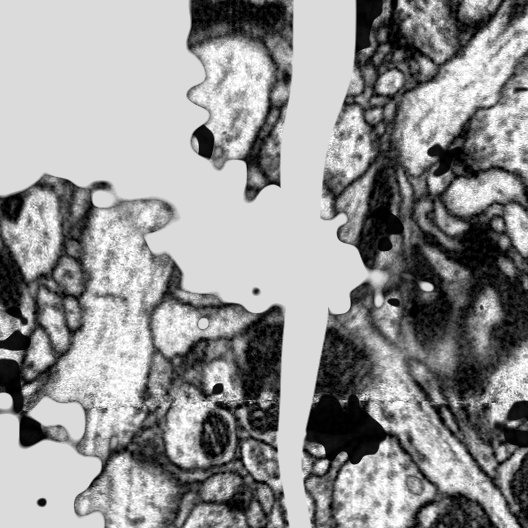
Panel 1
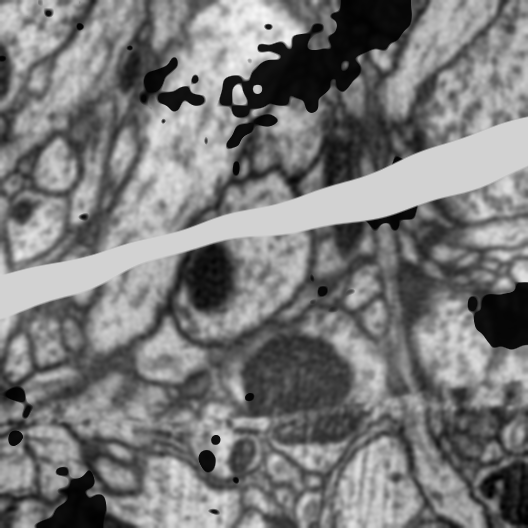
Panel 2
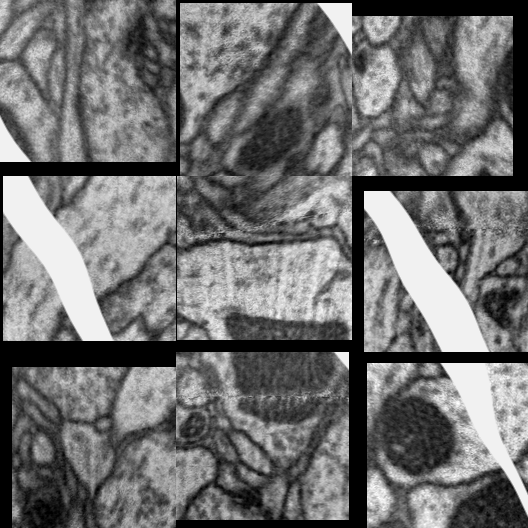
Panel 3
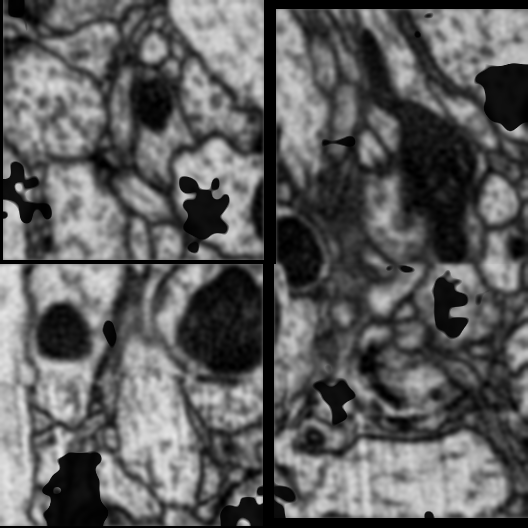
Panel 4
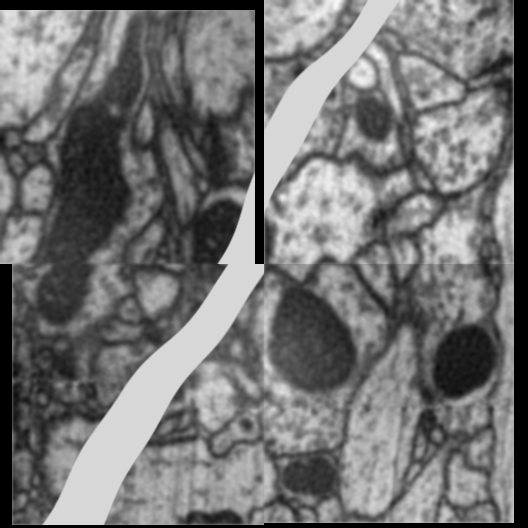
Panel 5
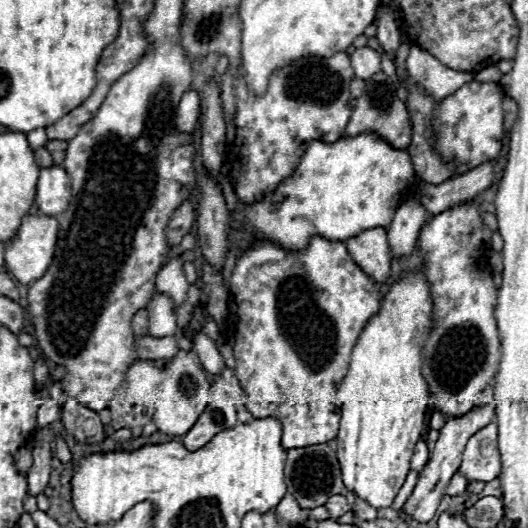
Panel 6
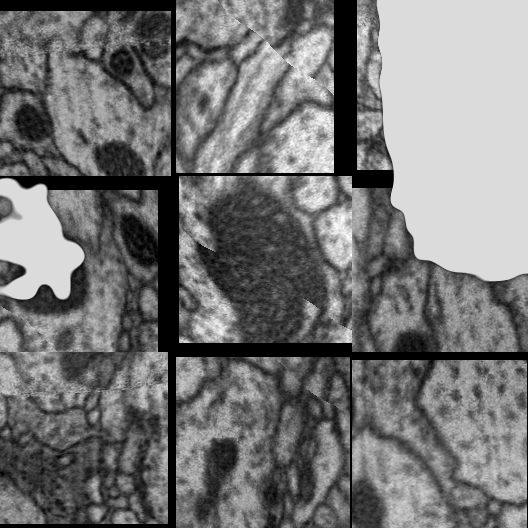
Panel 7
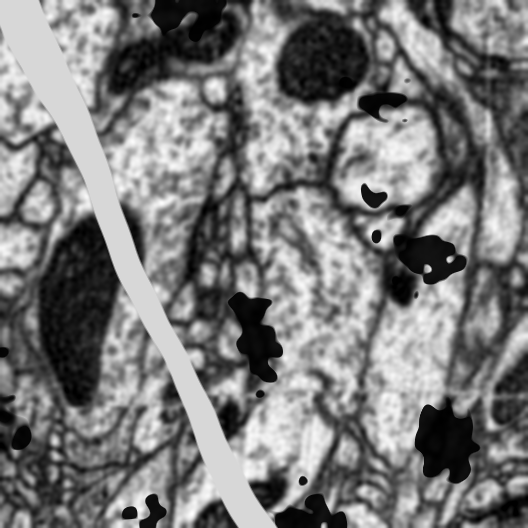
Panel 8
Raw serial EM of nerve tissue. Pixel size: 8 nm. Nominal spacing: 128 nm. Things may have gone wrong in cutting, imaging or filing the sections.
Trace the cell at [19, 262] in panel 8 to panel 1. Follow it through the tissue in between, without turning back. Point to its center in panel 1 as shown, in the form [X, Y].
[32, 221]

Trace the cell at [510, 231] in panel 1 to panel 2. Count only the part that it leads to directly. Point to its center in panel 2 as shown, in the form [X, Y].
[526, 272]

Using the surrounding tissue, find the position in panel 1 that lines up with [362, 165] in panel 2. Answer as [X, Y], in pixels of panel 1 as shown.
[402, 171]

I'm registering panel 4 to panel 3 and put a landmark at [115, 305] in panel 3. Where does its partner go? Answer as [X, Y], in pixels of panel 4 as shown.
[243, 125]

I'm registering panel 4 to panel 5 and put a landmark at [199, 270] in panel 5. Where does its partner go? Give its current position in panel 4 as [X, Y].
[326, 287]

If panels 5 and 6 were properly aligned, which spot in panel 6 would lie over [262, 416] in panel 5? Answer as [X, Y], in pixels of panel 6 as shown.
[233, 408]

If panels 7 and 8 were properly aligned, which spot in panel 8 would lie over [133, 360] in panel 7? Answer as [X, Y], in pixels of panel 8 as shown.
[15, 379]

